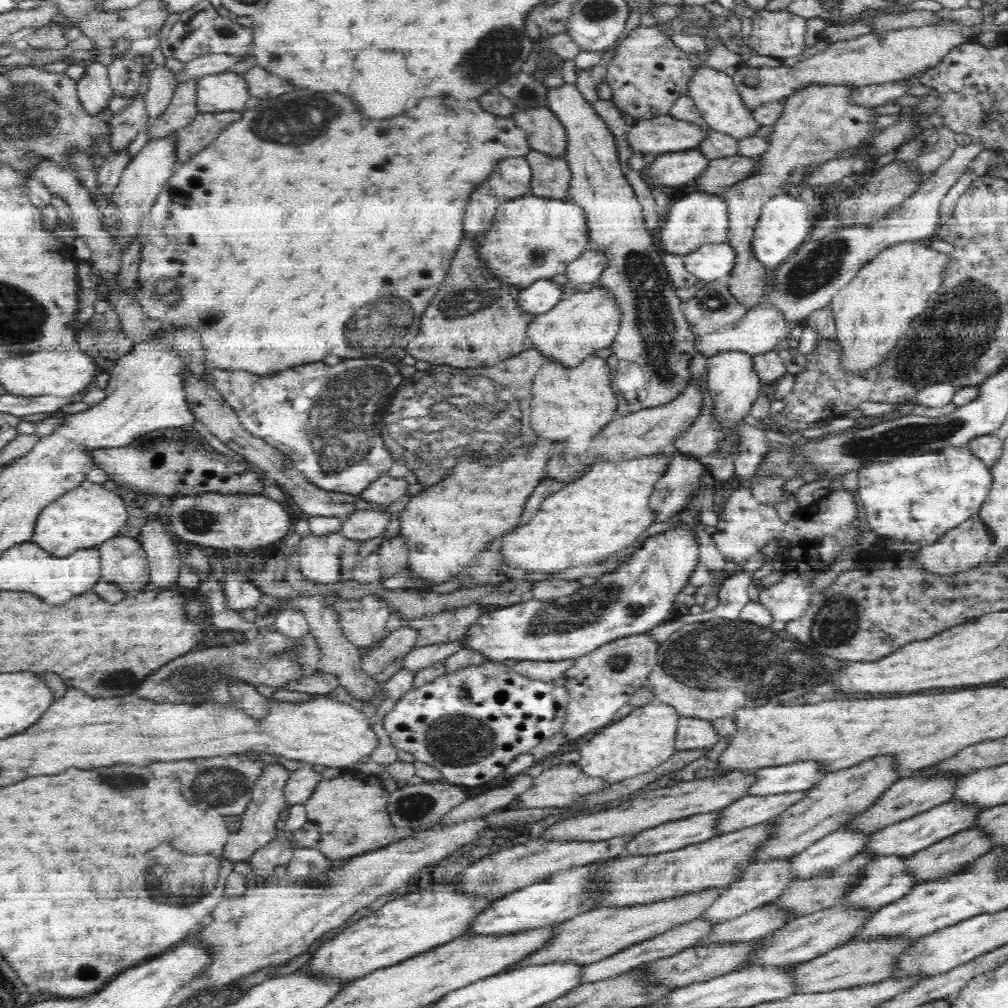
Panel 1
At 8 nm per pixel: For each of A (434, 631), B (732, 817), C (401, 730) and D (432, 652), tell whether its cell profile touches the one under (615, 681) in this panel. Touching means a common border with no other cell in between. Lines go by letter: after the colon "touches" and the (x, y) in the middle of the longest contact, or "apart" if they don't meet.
A: apart
B: apart
C: touches (568, 701)
D: apart

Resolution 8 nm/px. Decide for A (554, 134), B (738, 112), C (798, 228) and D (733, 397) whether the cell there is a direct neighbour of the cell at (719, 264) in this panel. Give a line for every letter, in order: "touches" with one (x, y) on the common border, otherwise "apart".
A: apart
B: apart
C: apart
D: apart

